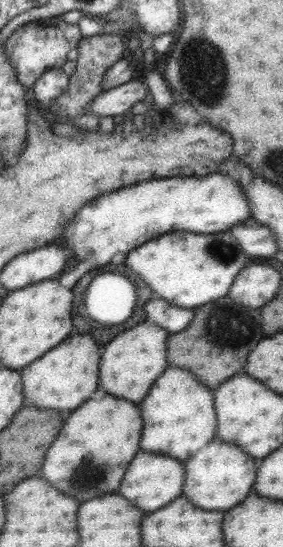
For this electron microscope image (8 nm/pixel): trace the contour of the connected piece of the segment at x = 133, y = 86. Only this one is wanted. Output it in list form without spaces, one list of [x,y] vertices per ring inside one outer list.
[[[132,79],[130,82],[117,88],[102,91],[90,104],[90,114],[94,113],[99,117],[116,116],[130,110],[136,102],[148,99],[149,89],[142,80]]]

